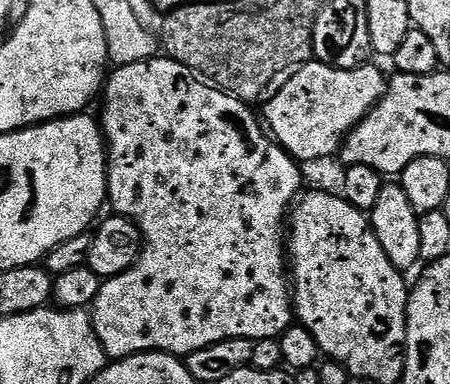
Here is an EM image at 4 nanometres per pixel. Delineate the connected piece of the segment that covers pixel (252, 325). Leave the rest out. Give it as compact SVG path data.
M154 56L146 62L116 67L108 75L103 87L104 98L103 132L107 141L109 176L107 202L110 207L113 205L117 209L114 211L120 217L130 218L143 233L140 260L131 268L127 268L127 272L104 279L99 296L95 296L91 307L93 327L106 355L113 360L130 358L133 354L154 352L188 356L191 352L199 352L199 348L207 348L211 344L219 344L232 338L280 339L295 322L295 298L291 293L291 278L287 273L287 211L298 201L302 193L302 167L297 159L290 156L266 133L258 115L256 118L249 111L252 109L240 98L234 98L224 90L218 90L216 86L210 86L208 82L198 78L191 68L168 56Z

